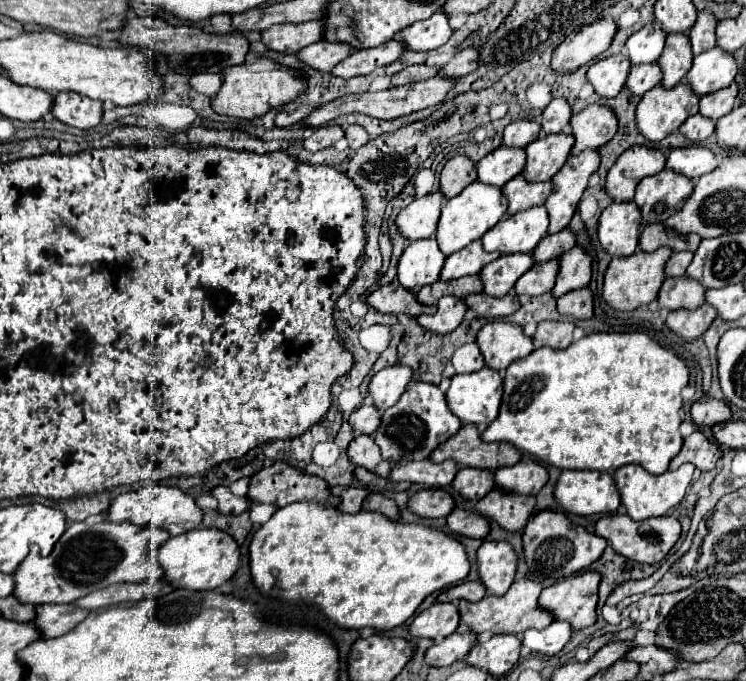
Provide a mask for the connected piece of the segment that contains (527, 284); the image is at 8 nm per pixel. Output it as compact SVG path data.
M557 261L549 263L535 263L525 275L521 275L513 287L513 293L517 297L537 297L543 293L549 293L555 285L555 275L557 275Z

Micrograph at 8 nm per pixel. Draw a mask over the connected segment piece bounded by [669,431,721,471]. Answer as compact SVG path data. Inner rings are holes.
M695 431L689 437L685 437L683 449L669 463L669 471L679 469L683 463L693 463L699 471L709 471L709 469L715 467L719 457L721 457L719 445L715 445L715 443L711 445L701 431Z

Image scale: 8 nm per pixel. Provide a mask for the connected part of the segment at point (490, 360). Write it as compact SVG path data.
M505 321L485 323L477 333L477 345L485 365L495 371L505 371L513 361L533 351L533 339L525 337L519 325Z

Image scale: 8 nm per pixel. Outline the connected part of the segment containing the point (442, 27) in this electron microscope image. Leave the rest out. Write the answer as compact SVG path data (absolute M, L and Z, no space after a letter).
M441 9L437 15L431 15L421 23L413 23L413 27L401 31L399 39L415 51L429 51L445 45L451 35L453 27L449 25L449 15Z

